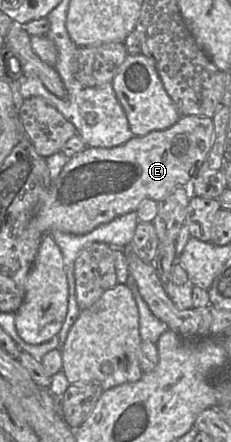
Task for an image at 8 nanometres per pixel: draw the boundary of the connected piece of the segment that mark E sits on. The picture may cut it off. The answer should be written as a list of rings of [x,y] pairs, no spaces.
[[[181,116],[168,129],[152,131],[144,136],[135,136],[126,143],[113,148],[87,147],[72,155],[58,178],[40,201],[34,215],[34,227],[42,234],[52,230],[84,235],[130,212],[135,212],[140,202],[152,199],[160,202],[179,186],[190,185],[204,163],[215,141],[212,118]]]

